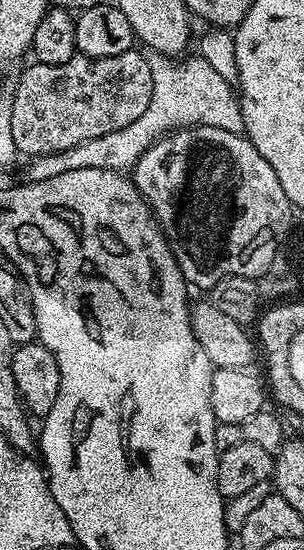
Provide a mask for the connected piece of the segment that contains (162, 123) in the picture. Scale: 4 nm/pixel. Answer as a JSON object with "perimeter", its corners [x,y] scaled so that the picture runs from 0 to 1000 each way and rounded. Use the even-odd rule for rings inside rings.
{"perimeter":[[[493,96],[497,185],[457,218],[391,233],[391,240],[359,240],[352,247],[319,247],[230,273],[191,280],[138,280],[95,300],[92,329],[125,331],[214,313],[247,313],[247,305],[339,305],[342,309],[421,311],[510,262],[549,244],[605,236],[628,229],[734,233],[734,240],[803,245],[796,184],[770,151],[750,149],[681,116],[658,102],[612,104],[612,113],[559,109],[546,100]]]}

